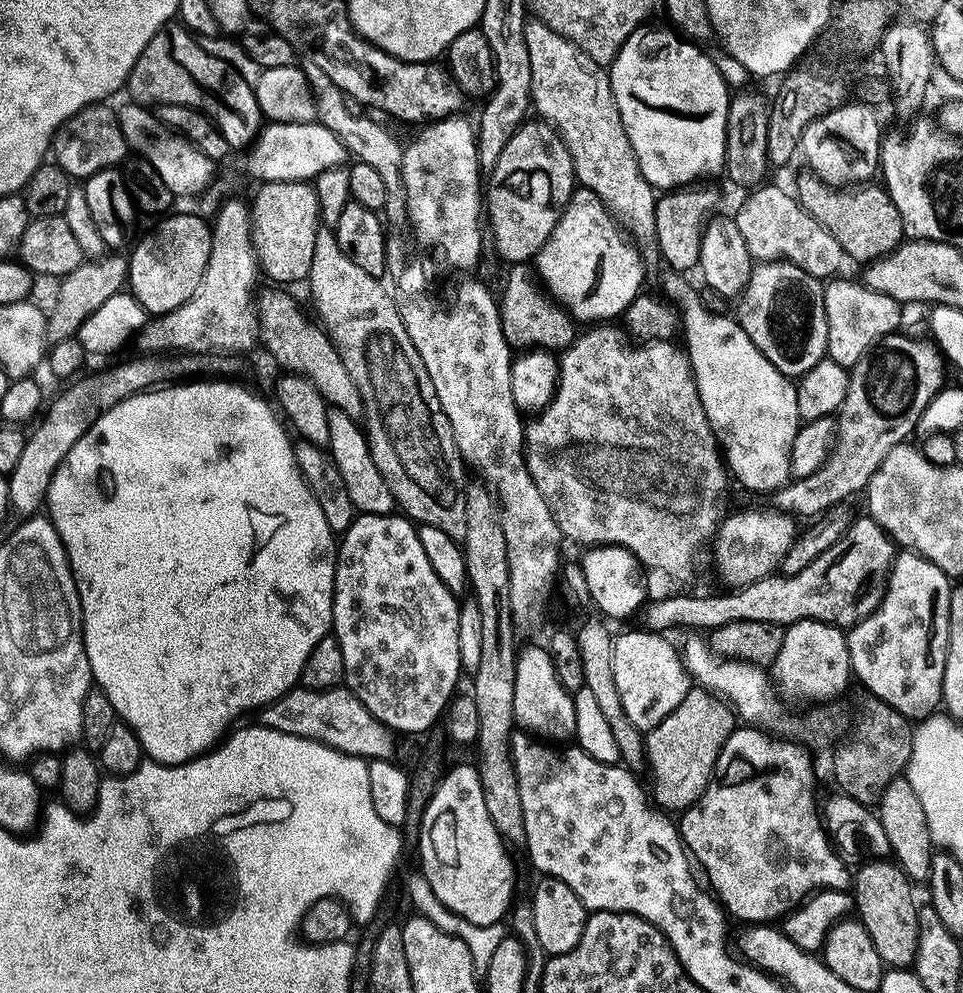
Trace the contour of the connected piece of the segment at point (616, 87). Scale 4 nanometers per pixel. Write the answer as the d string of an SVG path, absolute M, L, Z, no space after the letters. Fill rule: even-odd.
M666 28L656 32L636 33L630 42L622 50L615 62L610 66L609 76L611 78L611 90L614 92L615 101L618 102L618 110L622 116L623 126L626 129L627 138L634 147L635 156L639 160L639 168L643 176L653 188L662 191L676 191L678 188L691 187L699 183L702 178L721 175L724 172L726 142L728 141L728 120L729 106L732 101L732 94L721 72L717 68L716 60L709 57L695 41L691 41L686 36Z

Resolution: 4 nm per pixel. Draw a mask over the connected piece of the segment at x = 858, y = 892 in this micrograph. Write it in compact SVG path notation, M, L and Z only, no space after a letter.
M873 858L859 866L860 873L857 871L854 876L854 908L860 923L866 926L878 955L889 969L911 969L920 949L920 908L912 893L913 881L888 858Z

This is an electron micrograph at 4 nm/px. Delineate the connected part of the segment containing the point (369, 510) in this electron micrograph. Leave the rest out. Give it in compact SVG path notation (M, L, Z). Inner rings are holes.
M338 408L331 409L329 424L330 442L327 451L342 474L342 482L346 482L346 491L350 494L350 502L354 502L357 513L366 516L393 515L398 508L396 499L390 486L386 486L386 478L382 478L382 470L378 470L378 466L374 462L368 445L368 437L362 424Z

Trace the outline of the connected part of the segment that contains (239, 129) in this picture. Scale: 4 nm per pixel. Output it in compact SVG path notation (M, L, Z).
M173 22L163 28L142 50L142 58L134 66L126 85L131 99L141 106L186 106L208 116L216 129L223 134L229 149L252 148L265 127L264 115L260 113L256 92L236 68L207 52L201 41L179 23Z

